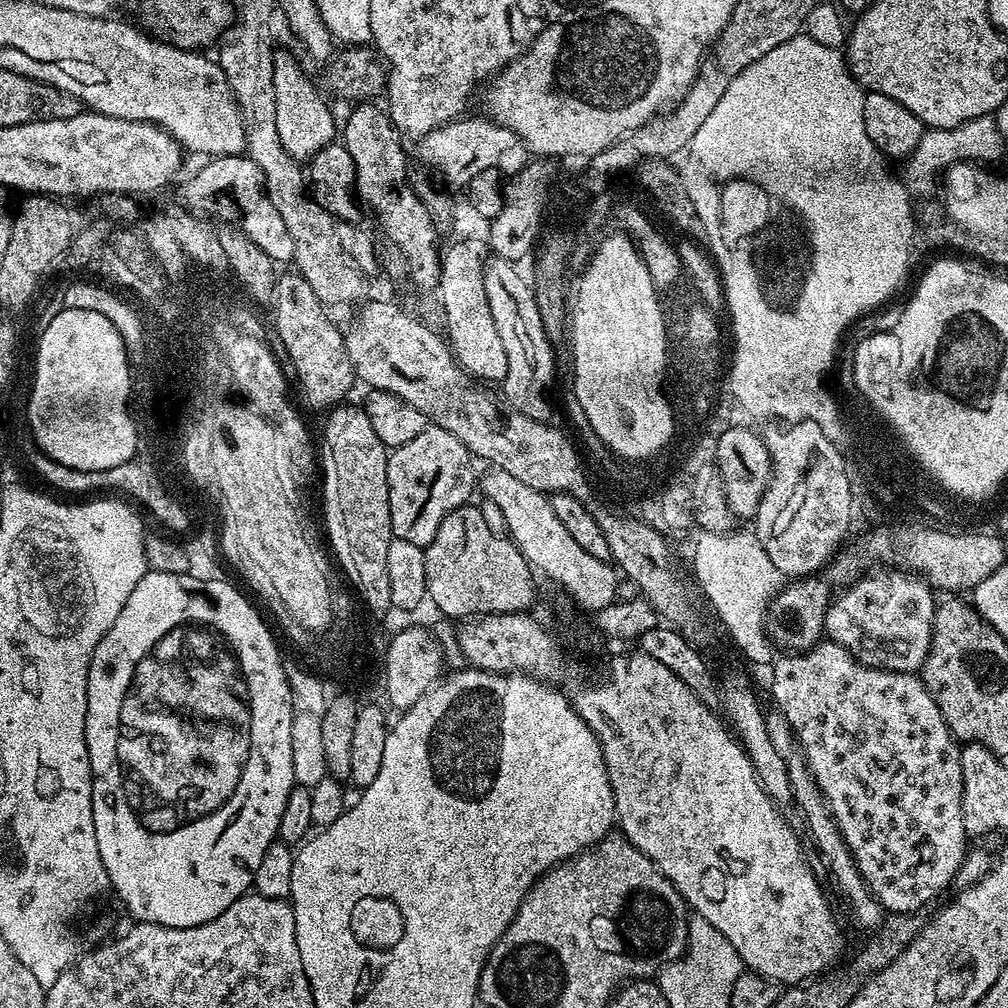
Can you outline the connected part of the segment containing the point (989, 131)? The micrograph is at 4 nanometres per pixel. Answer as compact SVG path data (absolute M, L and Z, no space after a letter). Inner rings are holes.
M979 116L953 128L928 128L918 146L914 146L914 150L906 157L908 169L904 172L905 177L903 176L906 187L909 193L927 196L933 191L932 183L935 180L937 183L941 173L948 170L952 164L996 160L1000 156L1000 147L1002 147L1000 132L992 116Z

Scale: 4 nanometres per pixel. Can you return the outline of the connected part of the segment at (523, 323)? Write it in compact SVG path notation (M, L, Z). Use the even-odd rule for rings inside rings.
M497 256L485 259L484 285L486 302L490 302L490 314L494 314L494 326L498 326L498 338L502 338L502 350L506 350L506 378L502 382L503 399L535 420L548 420L552 408L548 405L548 387L556 372L556 360L552 357L554 345L542 330L542 318L538 318L538 302L534 302L533 285L524 281L517 265Z

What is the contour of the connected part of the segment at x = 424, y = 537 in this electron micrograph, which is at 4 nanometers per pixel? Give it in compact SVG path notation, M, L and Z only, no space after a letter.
M426 426L418 438L410 438L402 446L388 453L386 478L390 490L390 526L395 539L414 542L427 548L442 526L442 518L458 506L473 499L472 488L477 487L477 473L472 473L474 456L450 430Z

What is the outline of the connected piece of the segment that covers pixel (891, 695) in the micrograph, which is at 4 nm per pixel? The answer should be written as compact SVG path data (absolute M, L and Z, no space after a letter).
M821 642L799 654L787 654L771 665L772 696L776 699L775 707L784 716L791 728L795 743L800 743L804 763L807 764L814 782L824 795L824 800L832 812L834 822L858 866L864 881L872 891L872 897L880 903L888 914L916 914L936 900L944 891L952 888L952 879L958 874L958 866L962 866L964 854L970 844L970 837L964 831L962 822L962 766L960 765L961 745L954 739L952 731L946 726L934 698L926 690L924 681L919 675L903 670L887 668L871 668L860 660L855 660L841 644Z

